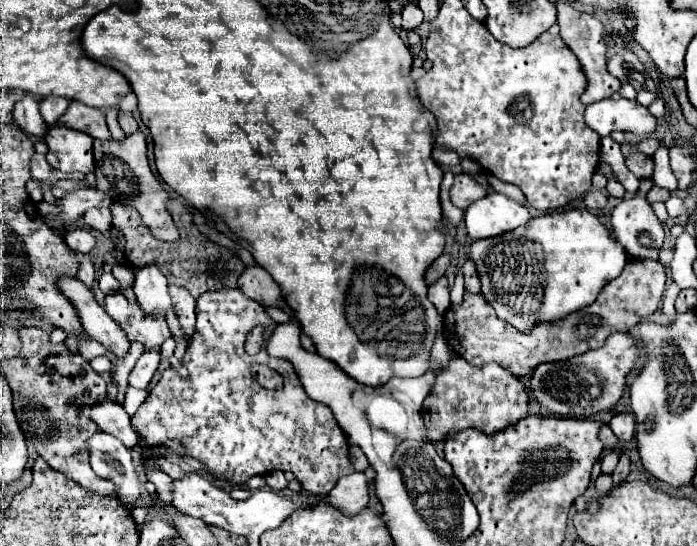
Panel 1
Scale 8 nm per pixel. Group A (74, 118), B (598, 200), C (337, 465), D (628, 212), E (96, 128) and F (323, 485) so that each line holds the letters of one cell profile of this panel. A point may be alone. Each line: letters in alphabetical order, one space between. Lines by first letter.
A E
B
C F
D

